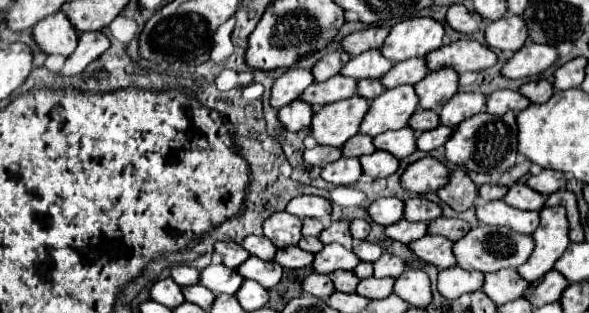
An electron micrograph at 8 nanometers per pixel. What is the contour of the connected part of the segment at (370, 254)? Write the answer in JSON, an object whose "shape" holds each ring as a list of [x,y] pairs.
{"shape":[[[363,240],[359,246],[357,246],[357,242],[355,242],[353,252],[355,252],[355,254],[359,256],[359,260],[363,260],[363,262],[375,262],[375,260],[379,260],[379,256],[383,254],[383,248],[381,248],[379,244],[373,244],[373,242]]]}

